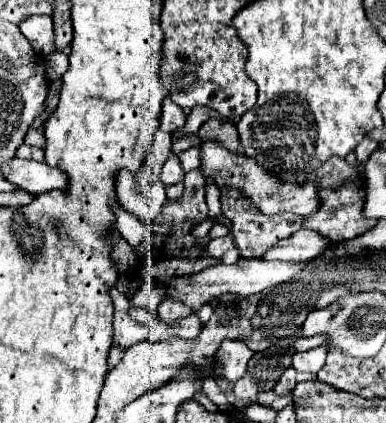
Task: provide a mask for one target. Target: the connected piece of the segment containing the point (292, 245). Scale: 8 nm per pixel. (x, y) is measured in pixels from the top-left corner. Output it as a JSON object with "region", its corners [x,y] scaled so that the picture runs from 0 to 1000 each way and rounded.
{"region":[[[780,541],[775,551],[764,551],[759,560],[744,560],[733,570],[723,570],[718,579],[707,579],[681,612],[692,617],[801,617],[826,608],[847,584],[858,579],[858,570],[847,570],[847,560],[837,560],[821,546],[806,541]]]}

